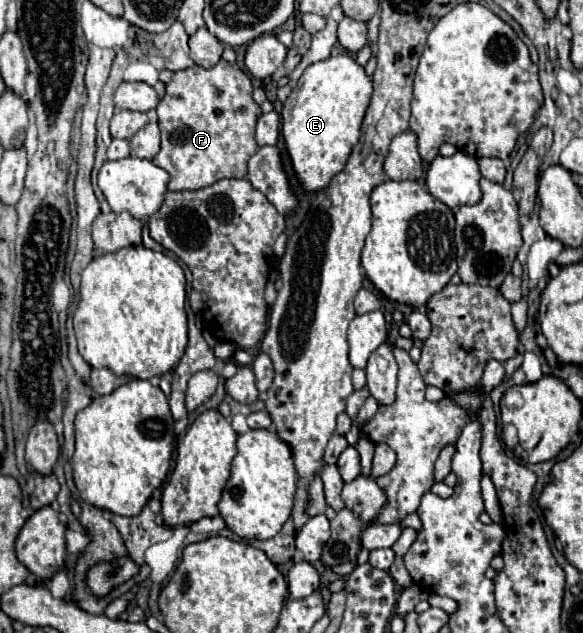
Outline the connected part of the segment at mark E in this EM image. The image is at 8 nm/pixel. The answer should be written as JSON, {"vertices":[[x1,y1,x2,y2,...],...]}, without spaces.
{"vertices":[[350,53,332,55,324,61,318,61,306,67,306,71,298,79,296,87,288,95,282,109,282,135,286,141,286,149,292,159,292,167,306,191,324,189,330,183,330,179,342,171,342,167,350,157,352,147,360,139,360,125,366,113,366,107,370,103,370,97,372,97,372,79,366,75,364,67,358,65,358,61]]}

